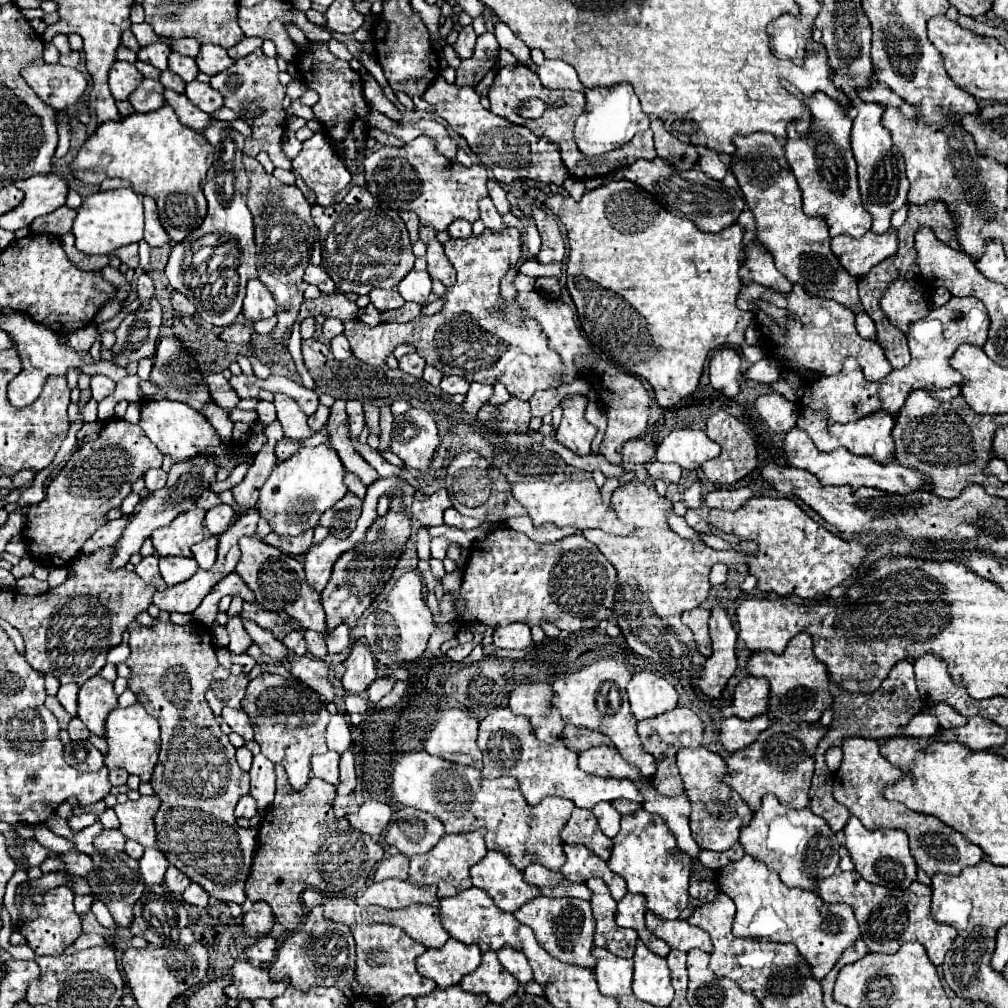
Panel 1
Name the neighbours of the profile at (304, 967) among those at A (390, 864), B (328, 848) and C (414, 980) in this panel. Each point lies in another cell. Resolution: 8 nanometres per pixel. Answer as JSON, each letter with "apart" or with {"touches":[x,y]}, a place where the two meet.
{"A":"apart","B":{"touches":[299,925]},"C":{"touches":[355,963]}}

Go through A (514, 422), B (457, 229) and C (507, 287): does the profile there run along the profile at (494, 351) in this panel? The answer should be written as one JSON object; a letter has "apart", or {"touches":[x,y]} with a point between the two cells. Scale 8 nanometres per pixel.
{"A":{"touches":[519,398]},"B":{"touches":[460,238]},"C":{"touches":[499,288]}}

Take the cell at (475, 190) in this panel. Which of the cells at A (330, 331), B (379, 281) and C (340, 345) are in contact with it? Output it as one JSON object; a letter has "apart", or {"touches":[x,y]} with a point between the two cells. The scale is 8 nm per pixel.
{"A":"apart","B":{"touches":[380,201]},"C":"apart"}

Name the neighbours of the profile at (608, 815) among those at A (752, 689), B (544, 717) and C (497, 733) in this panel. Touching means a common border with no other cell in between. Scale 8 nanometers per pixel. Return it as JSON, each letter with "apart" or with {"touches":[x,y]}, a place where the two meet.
{"A":"apart","B":"apart","C":{"touches":[600,802]}}

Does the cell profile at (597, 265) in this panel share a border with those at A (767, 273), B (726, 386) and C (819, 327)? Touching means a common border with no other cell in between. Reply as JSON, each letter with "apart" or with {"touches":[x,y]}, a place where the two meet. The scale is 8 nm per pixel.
{"A":{"touches":[744,253]},"B":{"touches":[725,345]},"C":{"touches":[744,309]}}

